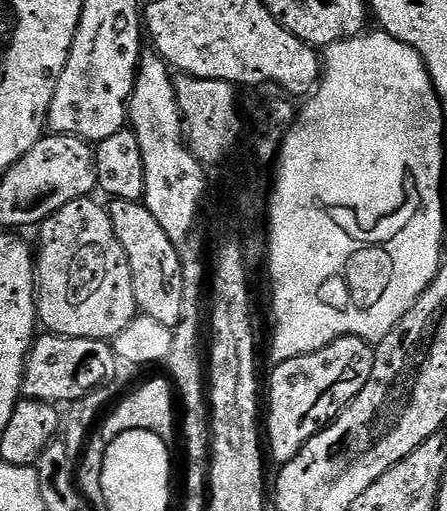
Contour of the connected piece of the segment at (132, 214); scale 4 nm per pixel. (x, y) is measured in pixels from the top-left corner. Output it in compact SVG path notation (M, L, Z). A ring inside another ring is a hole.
M116 198L109 203L108 209L116 240L120 240L128 256L128 268L132 268L132 292L136 292L136 304L139 311L145 317L157 320L159 324L171 328L177 326L184 312L184 304L188 300L188 294L186 294L188 280L182 275L182 256L179 247L170 239L168 232L160 228L156 216L152 216L152 212L148 212L148 208L141 201L129 202L123 198Z

